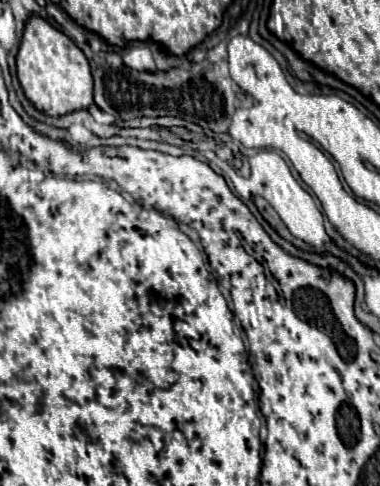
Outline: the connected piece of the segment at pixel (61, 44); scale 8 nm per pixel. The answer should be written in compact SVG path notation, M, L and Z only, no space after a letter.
M30 17L24 29L20 51L16 57L18 81L26 99L50 117L66 115L70 111L88 109L92 101L92 75L84 53L58 29L40 17Z

